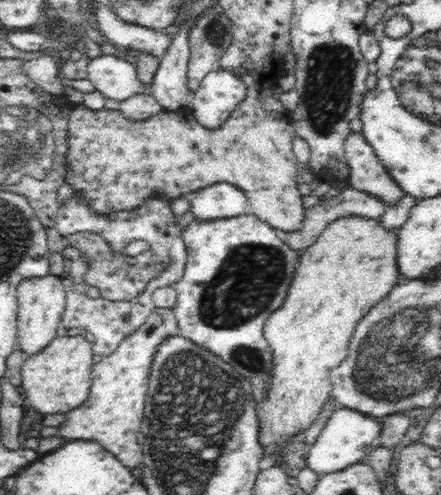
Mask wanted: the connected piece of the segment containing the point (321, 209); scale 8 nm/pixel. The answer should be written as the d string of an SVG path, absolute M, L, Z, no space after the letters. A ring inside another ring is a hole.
M349 187L337 196L305 208L303 227L300 230L282 234L282 239L292 250L302 251L316 242L320 233L330 222L344 216L379 219L388 207L389 204L385 204L379 198Z

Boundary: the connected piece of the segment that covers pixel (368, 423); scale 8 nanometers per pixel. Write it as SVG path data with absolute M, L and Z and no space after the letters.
M345 407L336 410L326 420L326 424L314 444L308 446L305 456L307 467L321 477L360 463L378 443L380 432L382 432L381 419L372 418L358 410L350 410Z

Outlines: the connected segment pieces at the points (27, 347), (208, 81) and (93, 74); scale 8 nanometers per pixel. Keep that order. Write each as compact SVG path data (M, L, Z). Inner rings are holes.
M45 274L43 277L30 277L18 283L17 340L19 348L29 356L42 352L48 343L57 337L61 320L66 310L66 291L58 275Z
M215 69L202 79L200 88L193 93L188 106L193 110L194 118L206 128L216 130L222 126L237 106L246 98L248 86L243 83L241 76L231 70Z
M100 56L90 59L87 78L96 91L110 100L122 102L126 98L144 94L144 83L138 79L136 67L117 56Z

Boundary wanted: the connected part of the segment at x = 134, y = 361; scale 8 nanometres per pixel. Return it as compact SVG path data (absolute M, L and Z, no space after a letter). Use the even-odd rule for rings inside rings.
M154 309L147 322L132 335L126 336L117 350L103 357L93 366L90 394L78 408L65 413L66 422L58 427L61 438L68 440L90 440L103 446L116 456L124 466L142 466L141 444L136 434L140 432L147 397L148 379L152 360L158 345L171 336L180 335L180 327L173 309Z

